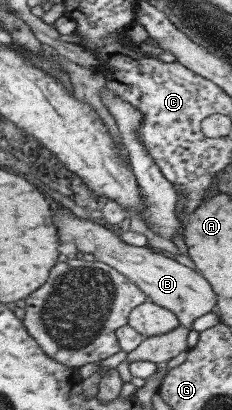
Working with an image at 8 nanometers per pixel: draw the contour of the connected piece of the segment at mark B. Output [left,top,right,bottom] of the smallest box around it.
[54,205,215,330]

